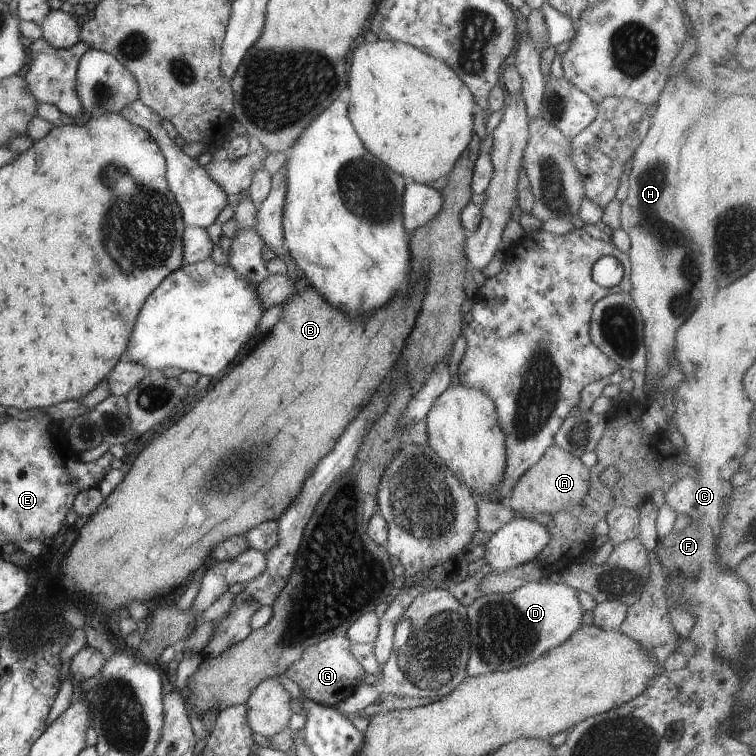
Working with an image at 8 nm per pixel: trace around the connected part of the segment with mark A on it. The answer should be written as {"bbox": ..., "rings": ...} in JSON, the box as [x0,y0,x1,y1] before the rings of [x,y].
{"bbox":[509,445,589,518],"rings":[[[552,445],[515,482],[509,508],[525,518],[531,518],[533,514],[551,514],[569,509],[581,503],[589,487],[589,478],[589,469],[580,462],[579,458],[574,458],[569,452]]]}

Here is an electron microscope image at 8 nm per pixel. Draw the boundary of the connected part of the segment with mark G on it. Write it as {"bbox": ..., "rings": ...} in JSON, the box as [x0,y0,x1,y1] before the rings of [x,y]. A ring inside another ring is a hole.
{"bbox":[283,634,366,710],"rings":[[[345,634],[330,636],[305,648],[301,658],[290,664],[283,675],[293,684],[297,684],[300,692],[303,692],[309,700],[318,703],[323,710],[333,707],[355,691],[362,684],[363,676],[366,674],[361,664],[353,658],[351,645],[352,642]]]}

